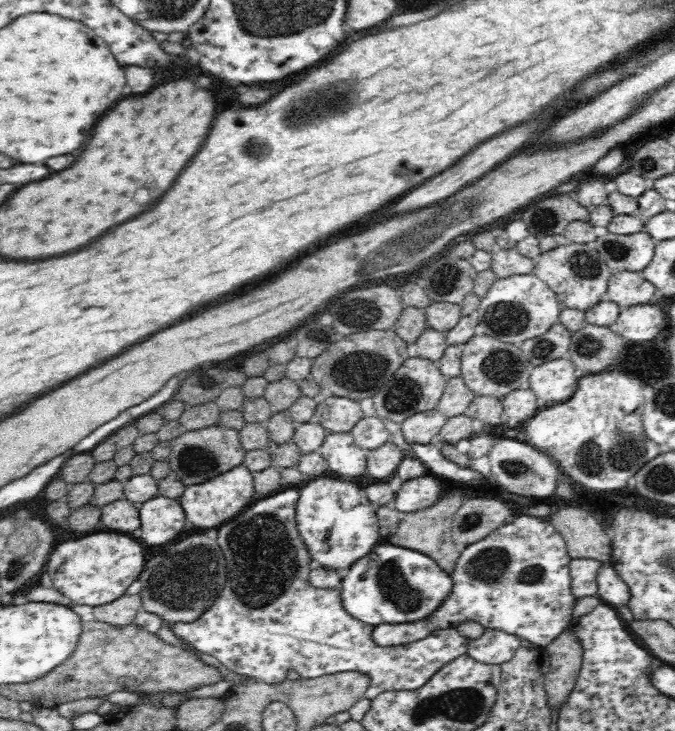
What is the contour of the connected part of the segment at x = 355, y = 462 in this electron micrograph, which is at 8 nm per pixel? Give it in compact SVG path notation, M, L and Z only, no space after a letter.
M328 432L324 442L315 451L324 458L329 470L342 476L367 474L366 450L354 442L351 432Z

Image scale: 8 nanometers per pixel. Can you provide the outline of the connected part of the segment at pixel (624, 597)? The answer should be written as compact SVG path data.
M602 561L600 570L596 574L597 596L603 603L610 606L628 604L628 585L622 581L620 575L611 567L609 562Z

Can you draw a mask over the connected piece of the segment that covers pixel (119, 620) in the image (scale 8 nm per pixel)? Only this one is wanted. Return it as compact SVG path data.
M122 596L106 606L94 607L92 618L112 624L114 626L128 626L132 624L134 616L143 610L143 600L140 596Z

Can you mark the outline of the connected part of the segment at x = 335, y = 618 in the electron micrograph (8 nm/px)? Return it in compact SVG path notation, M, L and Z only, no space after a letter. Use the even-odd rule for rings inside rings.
M299 486L296 488L285 487L285 489L270 494L256 502L254 506L250 506L248 510L244 510L242 514L238 513L236 516L230 518L230 522L226 521L218 528L218 544L222 546L222 552L224 552L224 558L227 564L227 582L222 587L218 598L212 603L208 610L204 611L204 614L194 620L194 622L174 623L172 626L172 632L176 637L187 640L200 650L200 652L206 652L210 656L214 656L218 662L221 662L228 670L235 672L236 674L245 675L246 677L254 677L267 682L268 684L278 684L286 680L286 672L288 670L296 670L302 678L318 678L327 674L343 673L356 671L368 675L370 680L370 686L368 686L365 698L369 701L374 700L376 696L379 696L386 690L416 690L423 684L428 682L429 678L432 678L432 674L438 672L442 666L447 665L452 659L466 654L466 640L467 638L461 636L455 627L446 629L434 630L430 632L426 638L422 638L416 642L408 642L408 644L402 644L398 646L386 646L381 647L376 645L372 641L372 629L373 626L362 622L358 618L354 618L343 605L343 598L341 593L341 587L333 588L316 588L312 586L310 582L311 568L315 563L312 560L311 554L305 545L304 539L301 534L298 534L298 528L296 528L296 504L298 504Z

